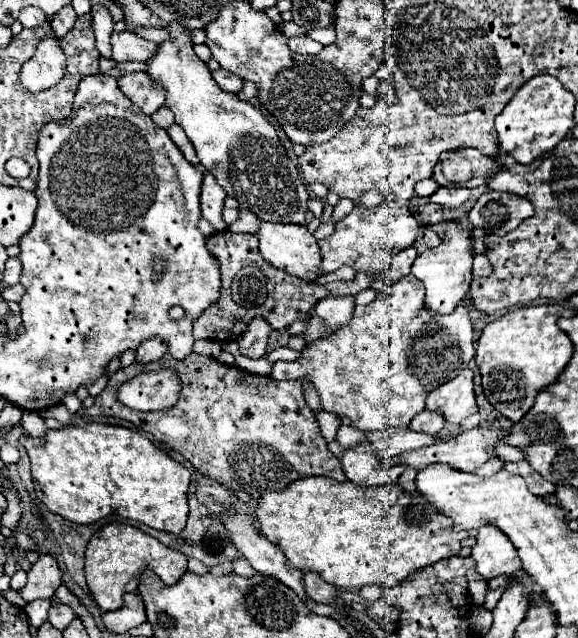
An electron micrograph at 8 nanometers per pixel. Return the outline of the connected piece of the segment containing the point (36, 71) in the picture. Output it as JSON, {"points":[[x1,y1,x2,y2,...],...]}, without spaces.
{"points":[[45,37,37,45,35,55,23,63,19,81,29,93,39,93,55,87,63,77,63,73,65,73,65,53,55,38]]}

